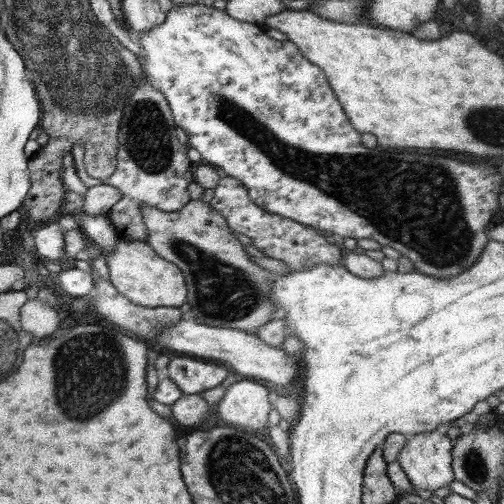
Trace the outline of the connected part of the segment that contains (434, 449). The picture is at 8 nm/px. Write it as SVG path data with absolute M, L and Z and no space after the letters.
M422 432L408 437L397 461L410 482L418 489L435 491L454 478L451 467L452 442L447 434Z

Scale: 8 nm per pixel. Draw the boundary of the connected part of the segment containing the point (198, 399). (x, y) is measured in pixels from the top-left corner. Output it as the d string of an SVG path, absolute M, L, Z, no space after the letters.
M201 393L183 394L172 406L172 416L182 426L198 426L206 420L210 420L212 410Z

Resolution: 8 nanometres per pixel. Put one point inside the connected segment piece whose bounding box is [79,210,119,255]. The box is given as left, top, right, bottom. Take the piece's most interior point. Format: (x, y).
(99, 229)

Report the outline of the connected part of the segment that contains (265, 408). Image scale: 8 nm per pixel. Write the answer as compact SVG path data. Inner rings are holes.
M246 380L232 383L216 403L216 408L226 424L266 431L269 412L273 409L268 401L268 389Z

